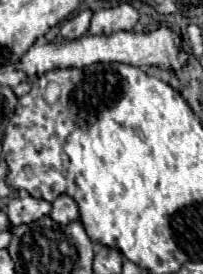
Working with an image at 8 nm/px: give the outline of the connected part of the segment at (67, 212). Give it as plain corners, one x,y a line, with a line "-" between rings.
59,196
59,198
53,202
51,218
53,218
57,224
61,224
61,226
67,226
69,222
77,222
77,220
79,220
79,208
77,208
75,200
69,198
69,196

